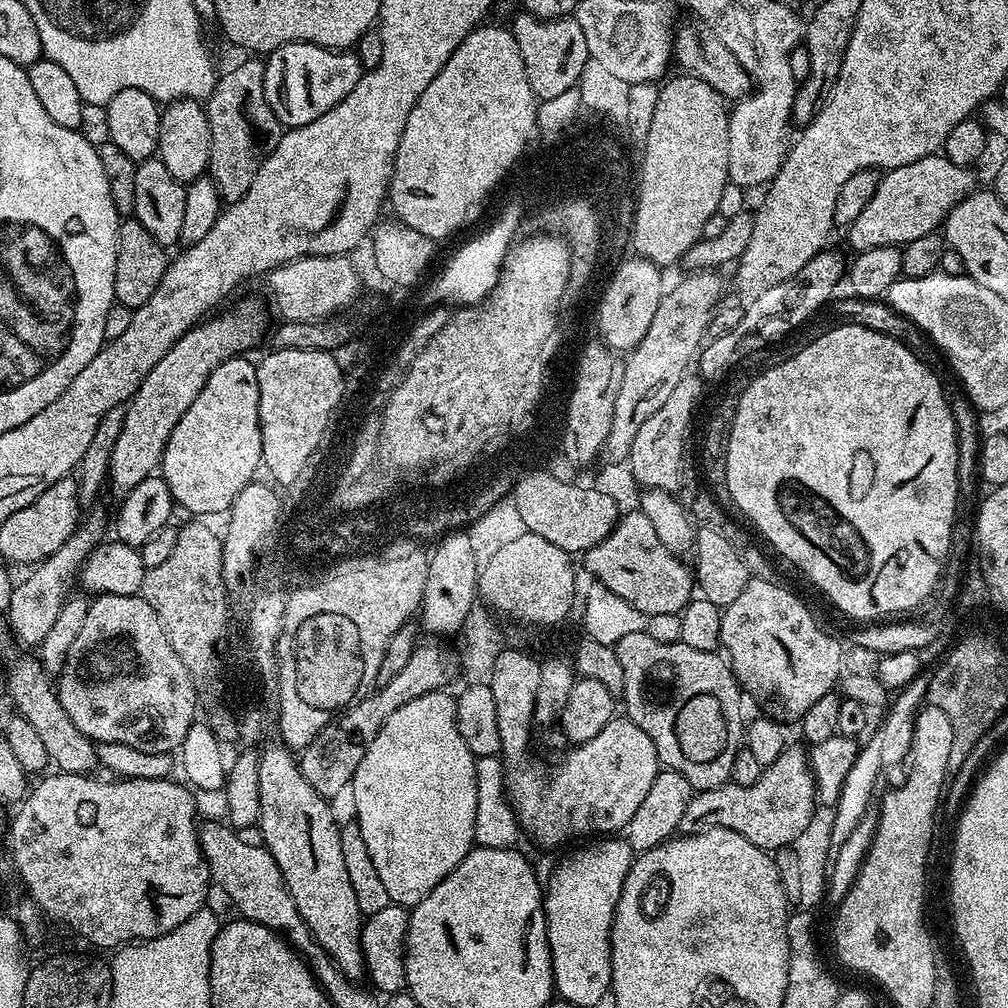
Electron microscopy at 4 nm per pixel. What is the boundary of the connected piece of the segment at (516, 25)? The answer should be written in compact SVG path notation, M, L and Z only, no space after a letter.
M520 10L510 23L510 31L518 42L518 50L522 54L522 66L526 66L526 78L530 82L530 90L537 101L555 98L571 87L581 83L580 75L584 67L590 64L585 35L573 18L559 20L539 20L529 12Z

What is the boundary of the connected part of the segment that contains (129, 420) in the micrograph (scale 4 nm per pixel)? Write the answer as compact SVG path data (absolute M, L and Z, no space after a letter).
M240 302L214 320L205 319L174 342L166 358L146 374L131 400L127 401L128 413L110 454L106 483L109 489L112 487L117 492L117 497L123 498L138 486L138 482L159 469L166 442L174 426L178 426L178 418L190 410L190 402L198 398L202 386L206 386L206 378L210 378L217 366L230 357L248 354L263 336L265 339L269 328L268 316L258 303Z

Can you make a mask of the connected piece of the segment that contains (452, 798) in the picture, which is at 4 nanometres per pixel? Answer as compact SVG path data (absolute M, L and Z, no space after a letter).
M444 690L427 692L406 702L406 706L402 706L397 712L390 714L390 718L386 718L382 730L378 730L374 742L370 742L370 746L366 750L366 758L362 758L362 762L358 762L358 770L352 775L350 785L352 804L356 807L354 823L362 830L366 850L370 850L370 858L374 858L374 867L378 869L378 874L382 877L382 882L386 886L386 894L390 894L393 904L409 910L415 909L416 904L422 902L422 898L426 898L426 894L430 894L430 890L434 890L434 886L438 886L438 882L442 882L448 877L458 866L458 862L462 862L462 858L466 858L466 854L471 852L474 847L476 757L472 755L466 742L462 742L462 734L456 725L456 702L451 695L448 697L446 693L447 691Z

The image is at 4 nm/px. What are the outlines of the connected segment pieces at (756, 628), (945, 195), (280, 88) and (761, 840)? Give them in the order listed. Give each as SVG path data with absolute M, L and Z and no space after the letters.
M772 578L768 580L749 579L746 590L742 590L737 600L730 602L730 606L720 613L722 618L720 643L725 649L728 647L726 659L741 689L747 695L749 692L752 696L773 700L777 710L781 712L779 715L785 721L796 722L806 714L806 710L810 710L810 706L814 706L814 702L818 702L818 698L822 698L827 692L837 687L842 676L840 667L842 644L834 637L827 636L816 625L811 610L790 589L783 588L775 582L776 580Z
M943 154L918 158L918 162L906 162L906 166L889 168L874 190L874 198L866 205L862 214L847 225L848 244L853 253L874 250L878 246L891 248L914 242L922 234L937 231L944 220L977 187L975 171L972 168L954 166Z
M287 44L267 53L264 65L266 102L281 125L301 128L314 122L314 118L322 118L326 110L338 106L338 102L358 86L362 75L360 60L354 53L317 44Z
M785 747L778 762L763 769L758 782L750 786L729 782L712 790L695 793L686 806L679 831L683 835L692 835L714 828L734 830L769 854L776 853L779 848L795 845L795 840L811 826L812 815L818 809L816 783L808 764L808 752L800 748Z

